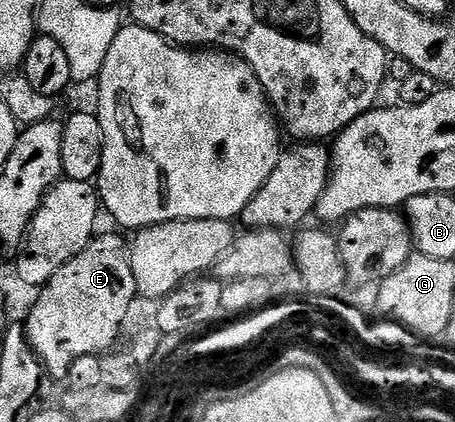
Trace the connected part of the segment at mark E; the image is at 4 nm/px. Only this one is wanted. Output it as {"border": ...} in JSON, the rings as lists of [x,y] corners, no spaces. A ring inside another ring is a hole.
{"border":[[[116,231],[105,232],[94,235],[93,241],[63,270],[58,270],[55,278],[47,282],[36,293],[37,301],[33,304],[33,309],[29,312],[29,317],[23,320],[25,326],[25,337],[29,339],[29,345],[33,352],[41,360],[41,365],[50,377],[65,378],[71,366],[79,358],[88,355],[100,357],[108,353],[114,347],[113,343],[117,340],[117,335],[121,332],[121,327],[125,324],[125,319],[129,316],[129,307],[133,300],[138,299],[137,287],[135,286],[135,274],[131,270],[131,258],[129,257],[129,244]]]}

